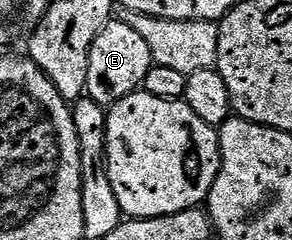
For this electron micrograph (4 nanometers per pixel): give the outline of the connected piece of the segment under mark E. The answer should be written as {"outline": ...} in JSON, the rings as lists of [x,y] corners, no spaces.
{"outline":[[[111,21],[107,28],[103,28],[103,32],[99,32],[99,36],[95,36],[95,44],[91,44],[85,94],[95,100],[95,104],[111,107],[129,94],[138,93],[142,89],[147,72],[153,66],[151,48],[147,48],[143,36],[139,36],[135,28],[127,28],[123,21]]]}

